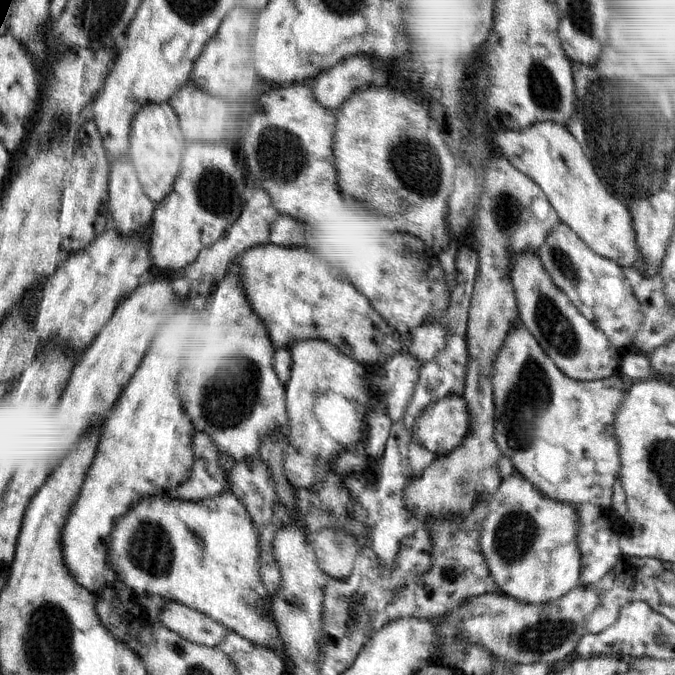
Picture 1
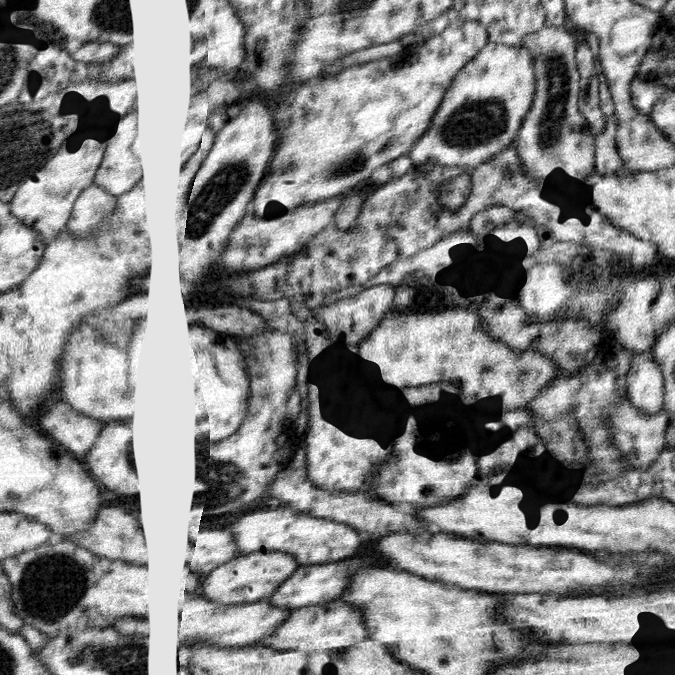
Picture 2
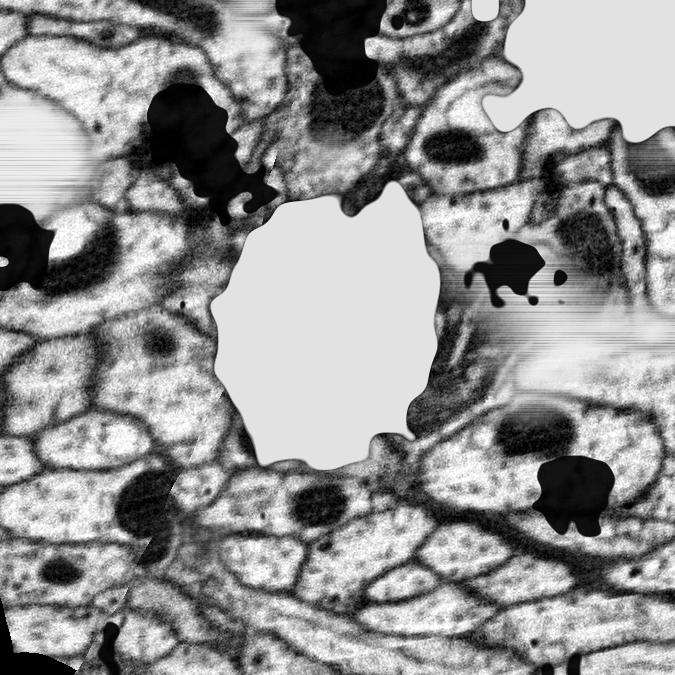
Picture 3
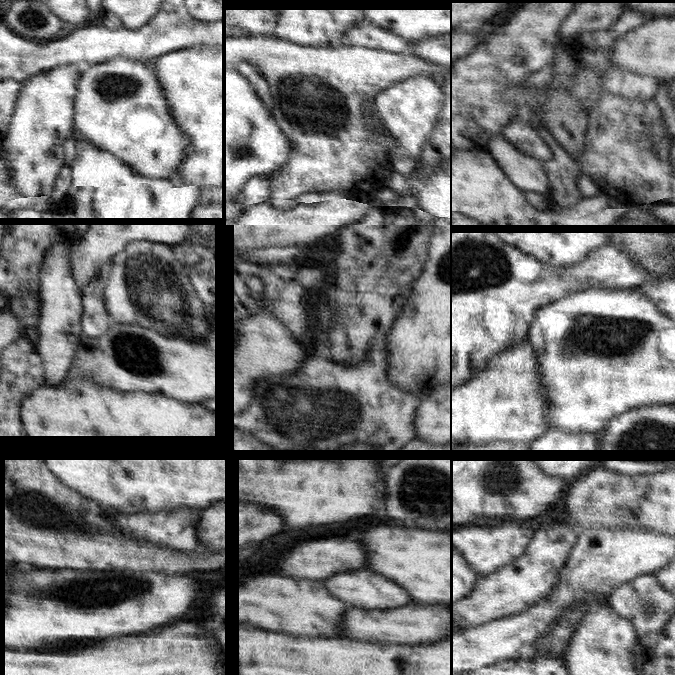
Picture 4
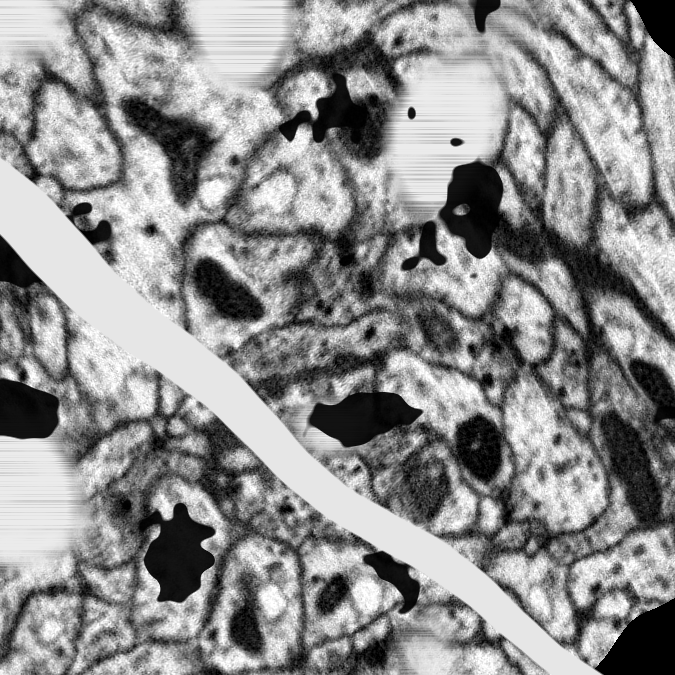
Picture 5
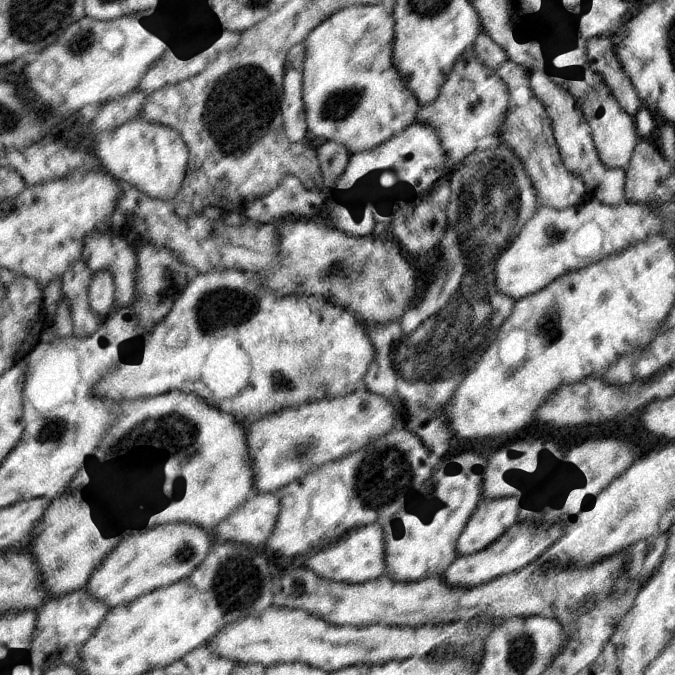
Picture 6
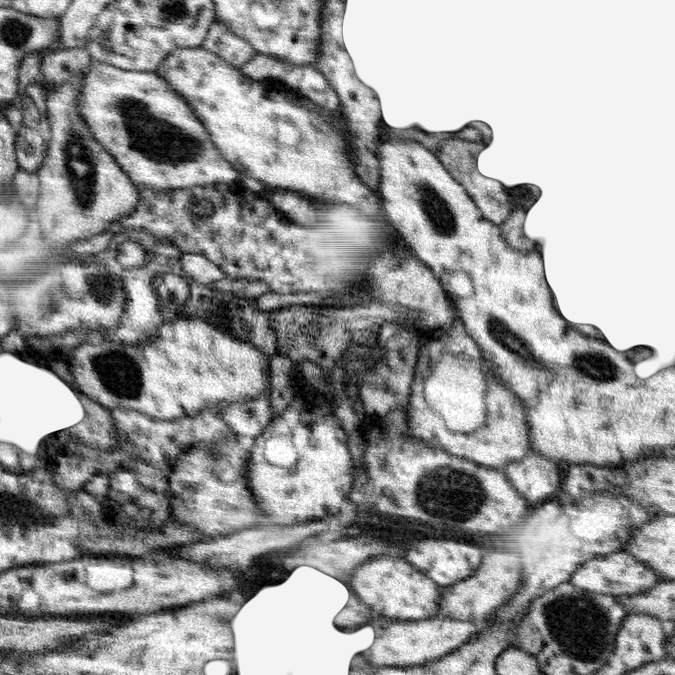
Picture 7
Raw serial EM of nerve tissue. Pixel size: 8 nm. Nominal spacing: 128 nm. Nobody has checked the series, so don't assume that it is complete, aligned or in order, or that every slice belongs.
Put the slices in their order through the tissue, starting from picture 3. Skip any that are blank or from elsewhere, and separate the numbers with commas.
3, 6, 4, 5, 7, 2, 1

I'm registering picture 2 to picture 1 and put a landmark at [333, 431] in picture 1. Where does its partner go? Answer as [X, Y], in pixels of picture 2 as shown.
[413, 331]

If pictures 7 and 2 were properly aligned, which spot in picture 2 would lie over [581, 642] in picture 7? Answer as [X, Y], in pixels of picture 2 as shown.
[59, 604]

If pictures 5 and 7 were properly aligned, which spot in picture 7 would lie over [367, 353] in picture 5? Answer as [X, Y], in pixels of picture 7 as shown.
[257, 359]

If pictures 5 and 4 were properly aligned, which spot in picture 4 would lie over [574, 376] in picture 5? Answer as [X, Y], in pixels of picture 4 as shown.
[186, 520]

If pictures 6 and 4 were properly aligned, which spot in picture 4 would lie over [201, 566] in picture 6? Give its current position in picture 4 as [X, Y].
[609, 471]

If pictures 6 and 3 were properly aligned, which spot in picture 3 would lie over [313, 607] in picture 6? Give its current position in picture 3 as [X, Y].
[192, 584]

